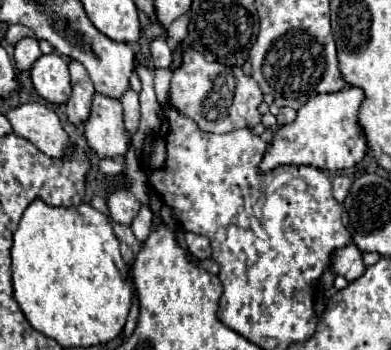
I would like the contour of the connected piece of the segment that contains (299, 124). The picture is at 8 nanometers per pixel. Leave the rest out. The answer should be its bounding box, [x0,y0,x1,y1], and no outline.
[259,86,369,172]

